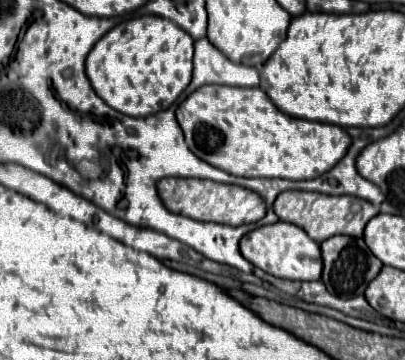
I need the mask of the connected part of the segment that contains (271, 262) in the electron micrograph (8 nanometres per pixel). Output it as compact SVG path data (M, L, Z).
M278 221L274 225L264 225L240 239L240 253L244 259L248 259L252 265L260 267L262 271L280 277L280 279L294 279L294 281L316 281L322 273L322 259L320 259L320 247L316 241L312 241L304 229Z

